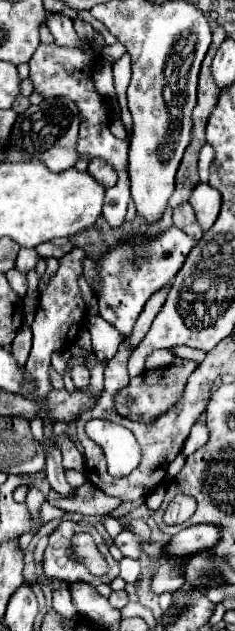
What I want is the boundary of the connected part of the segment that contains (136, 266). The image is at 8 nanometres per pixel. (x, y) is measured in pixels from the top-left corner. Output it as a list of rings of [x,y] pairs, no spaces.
[[[170,227],[156,237],[134,233],[128,239],[118,239],[116,245],[106,247],[106,251],[94,257],[98,279],[94,281],[92,291],[98,299],[98,315],[102,315],[102,319],[114,325],[120,335],[130,335],[148,297],[164,283],[174,279],[194,245],[196,239],[176,227]]]

